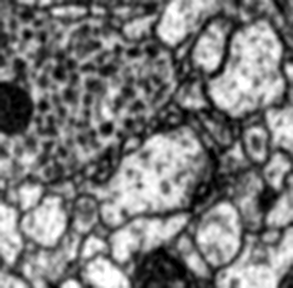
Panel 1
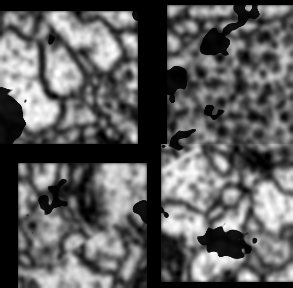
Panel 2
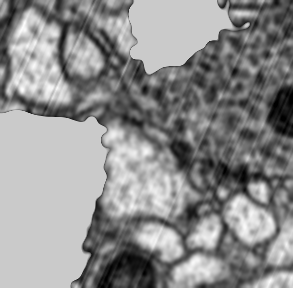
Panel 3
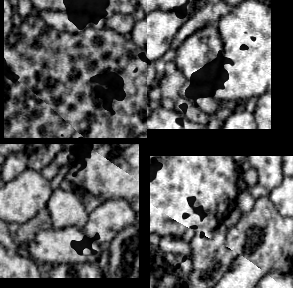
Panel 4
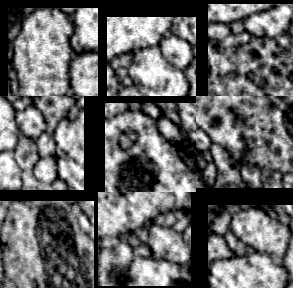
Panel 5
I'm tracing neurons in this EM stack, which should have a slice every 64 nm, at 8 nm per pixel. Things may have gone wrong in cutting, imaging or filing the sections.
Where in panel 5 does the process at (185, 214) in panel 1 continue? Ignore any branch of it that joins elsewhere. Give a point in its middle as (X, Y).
(164, 243)

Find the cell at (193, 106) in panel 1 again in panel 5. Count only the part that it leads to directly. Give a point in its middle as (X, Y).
(54, 106)

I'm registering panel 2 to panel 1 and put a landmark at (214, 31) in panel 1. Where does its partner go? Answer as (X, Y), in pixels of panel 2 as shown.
(57, 50)

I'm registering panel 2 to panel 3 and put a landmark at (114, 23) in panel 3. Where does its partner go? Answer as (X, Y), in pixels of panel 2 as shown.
(93, 42)

